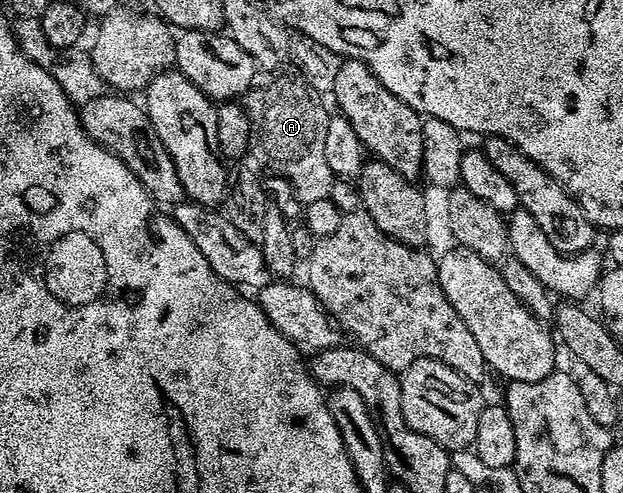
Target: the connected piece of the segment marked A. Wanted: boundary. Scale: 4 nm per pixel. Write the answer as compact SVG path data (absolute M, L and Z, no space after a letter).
M288 71L256 76L244 94L242 104L258 145L260 141L261 151L280 168L279 176L292 185L294 197L305 206L314 203L314 199L329 196L334 180L324 154L329 114L324 113L321 98L305 80L284 72Z

